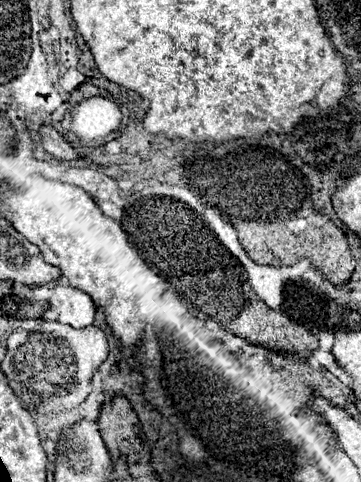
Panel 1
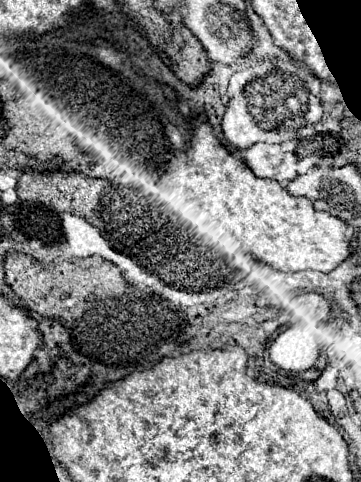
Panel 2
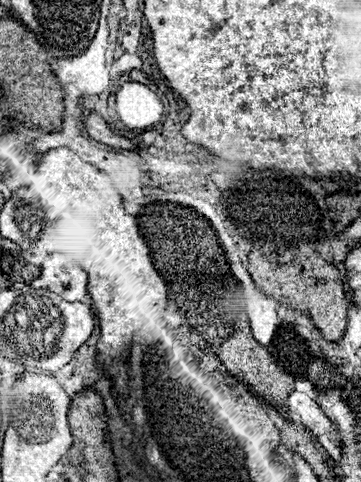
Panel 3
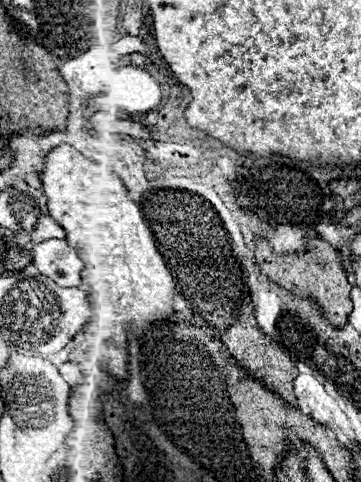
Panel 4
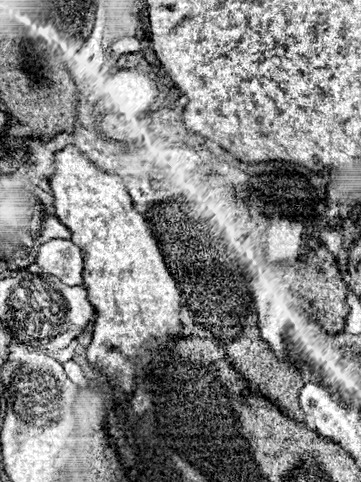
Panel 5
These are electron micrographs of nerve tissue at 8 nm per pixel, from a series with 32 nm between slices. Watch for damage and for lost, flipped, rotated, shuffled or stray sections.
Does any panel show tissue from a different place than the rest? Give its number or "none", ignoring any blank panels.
none

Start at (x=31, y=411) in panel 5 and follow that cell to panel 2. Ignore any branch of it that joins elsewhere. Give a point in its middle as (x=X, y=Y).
(x=214, y=14)

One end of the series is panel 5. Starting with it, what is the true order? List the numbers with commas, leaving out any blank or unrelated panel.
5, 4, 3, 2, 1

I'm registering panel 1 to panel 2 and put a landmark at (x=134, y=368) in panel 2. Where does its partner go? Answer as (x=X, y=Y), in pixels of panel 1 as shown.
(x=255, y=145)

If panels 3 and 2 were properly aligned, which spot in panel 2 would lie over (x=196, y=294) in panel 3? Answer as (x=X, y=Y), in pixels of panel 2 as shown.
(x=147, y=218)

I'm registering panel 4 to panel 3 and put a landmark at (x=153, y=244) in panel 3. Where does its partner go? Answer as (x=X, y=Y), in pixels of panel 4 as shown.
(x=156, y=228)

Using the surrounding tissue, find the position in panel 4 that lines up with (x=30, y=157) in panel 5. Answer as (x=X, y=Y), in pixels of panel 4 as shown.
(x=26, y=158)

